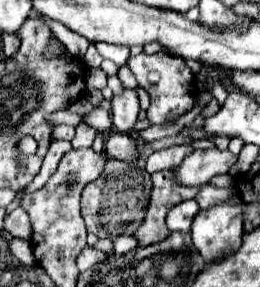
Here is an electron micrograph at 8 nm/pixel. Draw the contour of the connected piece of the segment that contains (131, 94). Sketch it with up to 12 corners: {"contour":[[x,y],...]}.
{"contour":[[135,90],[111,102],[111,120],[117,132],[131,132],[139,114]]}

